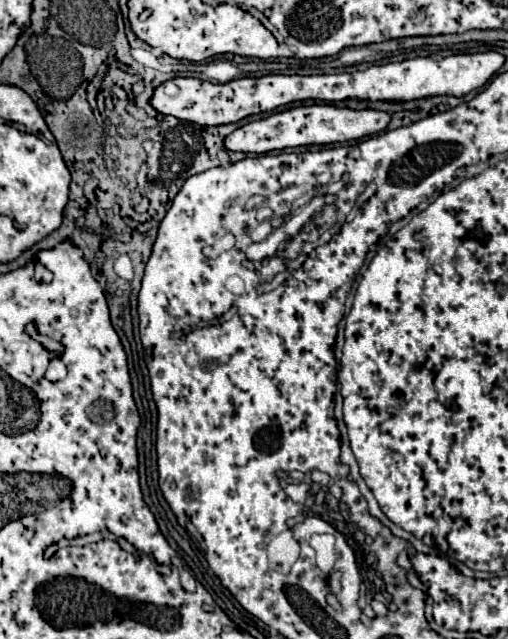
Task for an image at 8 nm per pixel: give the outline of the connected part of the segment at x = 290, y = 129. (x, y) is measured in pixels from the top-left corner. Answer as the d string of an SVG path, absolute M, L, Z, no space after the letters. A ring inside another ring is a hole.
M301 105L293 107L251 123L229 133L223 141L227 151L241 151L241 153L269 153L287 147L299 145L329 145L341 143L351 139L363 139L373 133L383 131L391 123L391 115L377 109L349 109L349 107L333 107L333 105Z

